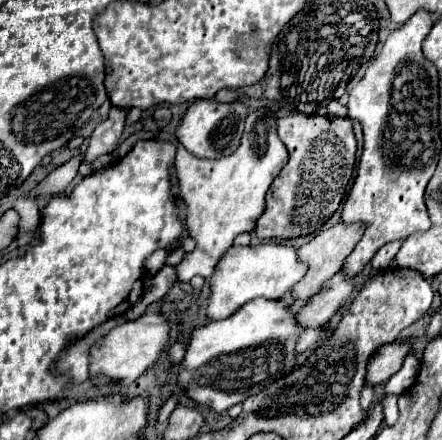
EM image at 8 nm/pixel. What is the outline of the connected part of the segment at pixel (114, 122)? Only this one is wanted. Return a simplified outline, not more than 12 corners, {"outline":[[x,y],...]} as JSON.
{"outline":[[124,116],[106,118],[94,128],[78,170],[93,172],[96,158],[116,150]]}

